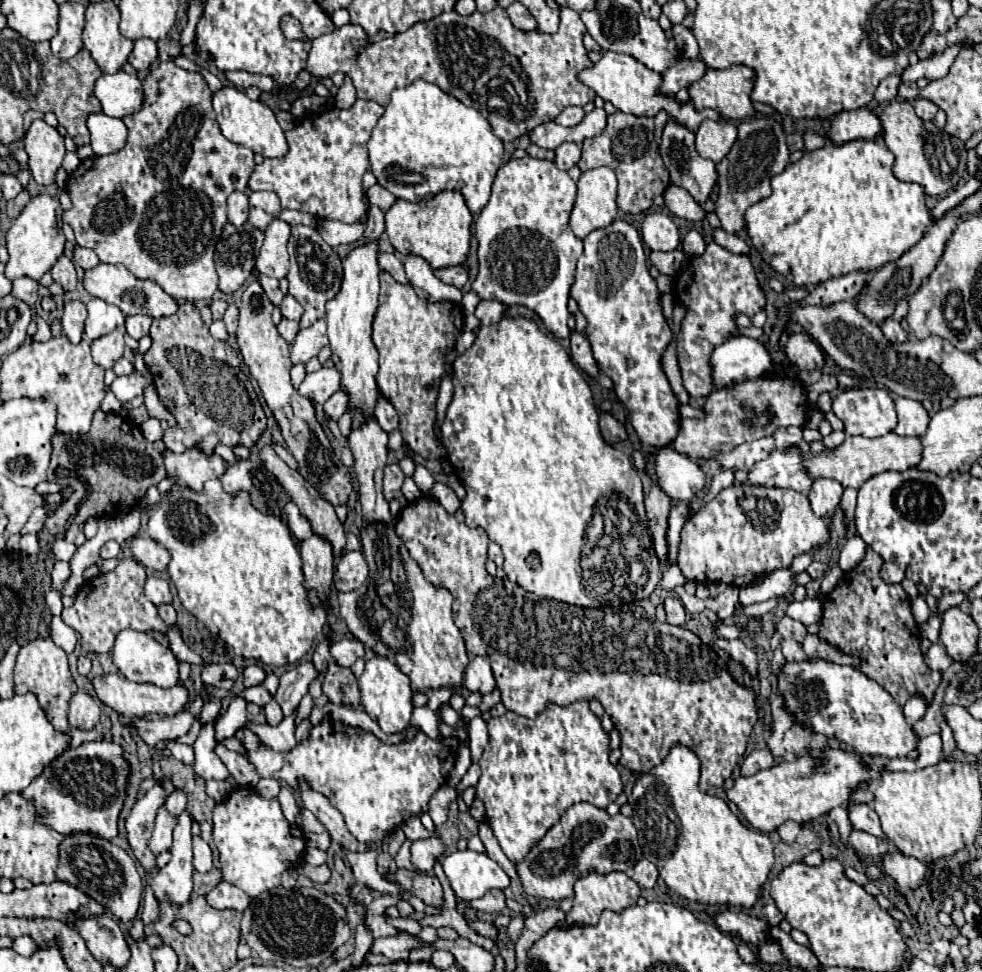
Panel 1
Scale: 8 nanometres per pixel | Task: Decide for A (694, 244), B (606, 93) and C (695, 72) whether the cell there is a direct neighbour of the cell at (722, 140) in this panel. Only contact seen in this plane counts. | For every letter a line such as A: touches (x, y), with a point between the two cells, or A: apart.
A: apart
B: touches (700, 123)
C: apart

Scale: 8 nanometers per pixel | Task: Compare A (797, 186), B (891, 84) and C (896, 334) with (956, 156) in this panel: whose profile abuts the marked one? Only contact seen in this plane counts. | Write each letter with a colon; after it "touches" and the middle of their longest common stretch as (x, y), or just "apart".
A: touches (892, 167)
B: touches (889, 101)
C: apart

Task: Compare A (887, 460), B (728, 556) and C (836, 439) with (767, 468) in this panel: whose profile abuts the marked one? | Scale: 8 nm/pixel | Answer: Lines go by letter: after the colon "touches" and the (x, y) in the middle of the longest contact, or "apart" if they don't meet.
A: touches (806, 467)
B: touches (776, 487)
C: apart

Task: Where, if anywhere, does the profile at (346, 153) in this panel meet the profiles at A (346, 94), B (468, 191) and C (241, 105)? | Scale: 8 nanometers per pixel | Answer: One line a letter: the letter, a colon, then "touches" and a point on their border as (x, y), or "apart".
A: touches (346, 108)
B: touches (370, 137)
C: touches (282, 155)

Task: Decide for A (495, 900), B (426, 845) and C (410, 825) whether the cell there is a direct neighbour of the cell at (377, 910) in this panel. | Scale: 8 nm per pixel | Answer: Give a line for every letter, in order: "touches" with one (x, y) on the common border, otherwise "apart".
A: apart
B: apart
C: apart

